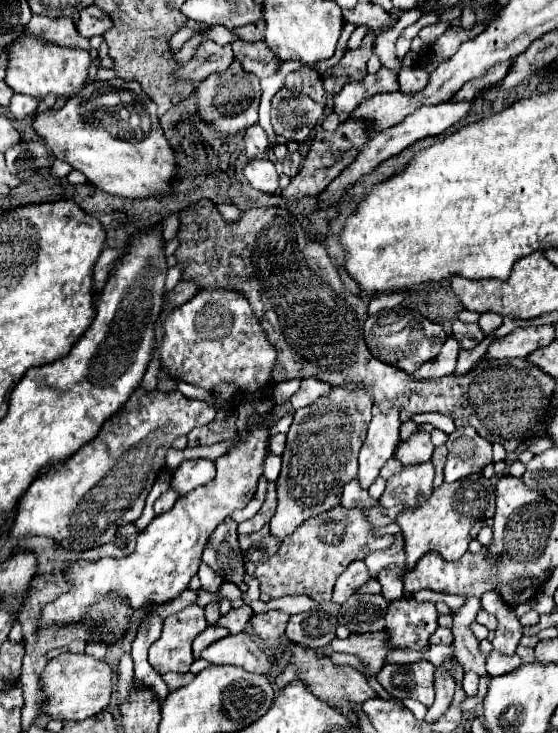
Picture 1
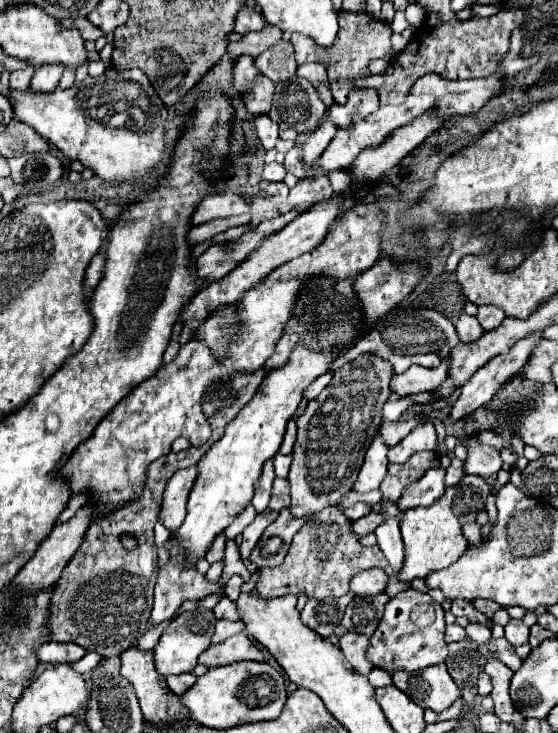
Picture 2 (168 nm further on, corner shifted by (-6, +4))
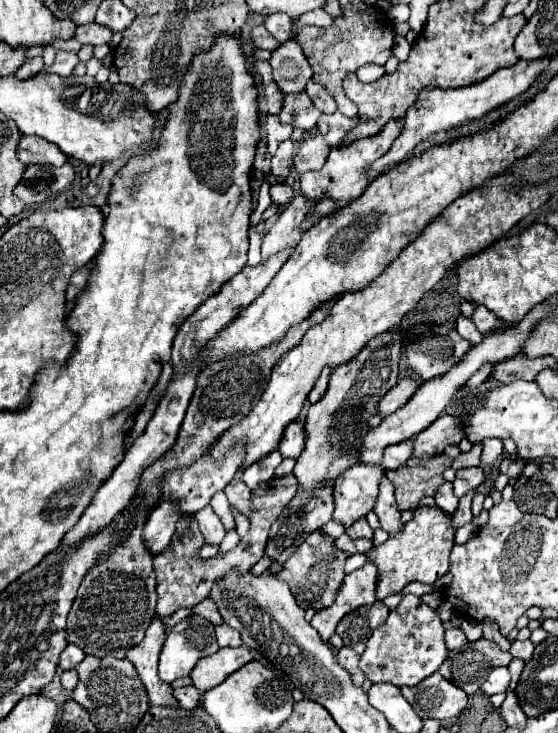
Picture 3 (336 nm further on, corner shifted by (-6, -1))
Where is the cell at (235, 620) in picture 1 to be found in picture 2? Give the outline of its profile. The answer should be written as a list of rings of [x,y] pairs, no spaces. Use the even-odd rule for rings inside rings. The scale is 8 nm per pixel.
[[[222,594],[220,602],[214,606],[214,616],[216,618],[224,618],[224,620],[238,620],[238,612],[236,612],[236,604],[226,596]]]

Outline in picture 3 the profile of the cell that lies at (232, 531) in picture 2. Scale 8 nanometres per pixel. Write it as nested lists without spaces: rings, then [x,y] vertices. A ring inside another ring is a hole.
[[[234,477],[234,479],[230,481],[230,485],[224,489],[224,493],[226,493],[230,505],[232,505],[234,509],[238,509],[244,517],[250,519],[250,515],[252,515],[252,501],[250,501],[250,497],[252,497],[252,493],[250,493],[250,489],[244,485],[244,481],[242,481],[240,477]]]

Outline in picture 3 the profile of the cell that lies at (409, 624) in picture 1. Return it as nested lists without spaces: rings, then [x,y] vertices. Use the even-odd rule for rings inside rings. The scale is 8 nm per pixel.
[[[404,595],[398,607],[390,611],[386,623],[370,635],[366,651],[360,657],[360,669],[372,683],[386,681],[396,687],[418,685],[422,679],[440,669],[446,653],[448,649],[444,645],[444,625],[438,613],[422,603],[420,597]]]

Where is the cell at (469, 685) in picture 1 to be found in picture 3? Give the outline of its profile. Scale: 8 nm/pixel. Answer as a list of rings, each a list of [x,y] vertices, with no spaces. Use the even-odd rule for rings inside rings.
[[[498,667],[494,669],[488,679],[484,681],[482,685],[482,693],[486,693],[488,697],[494,695],[494,693],[502,693],[508,689],[508,683],[510,683],[510,673],[508,673],[508,667]]]

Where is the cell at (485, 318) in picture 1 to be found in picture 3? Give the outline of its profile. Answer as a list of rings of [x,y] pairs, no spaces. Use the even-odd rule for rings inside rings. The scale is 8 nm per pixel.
[[[480,305],[480,307],[476,307],[476,309],[474,309],[472,321],[474,321],[474,325],[480,329],[480,333],[488,335],[488,333],[492,333],[492,329],[496,327],[498,317],[496,317],[490,309],[484,309],[484,307]]]

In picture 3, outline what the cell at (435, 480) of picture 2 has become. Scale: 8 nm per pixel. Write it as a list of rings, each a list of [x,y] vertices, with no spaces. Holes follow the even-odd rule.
[[[448,481],[444,485],[440,485],[440,489],[436,491],[434,499],[436,499],[436,505],[446,513],[454,513],[456,507],[458,507],[458,497],[454,495],[452,483],[448,483]]]

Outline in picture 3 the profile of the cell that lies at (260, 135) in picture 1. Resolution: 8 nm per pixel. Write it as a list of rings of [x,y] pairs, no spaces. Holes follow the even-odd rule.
[[[268,115],[268,117],[266,117],[266,133],[268,133],[268,153],[274,155],[278,143],[280,143],[280,141],[286,141],[286,139],[290,137],[292,127],[280,123],[276,115]]]

